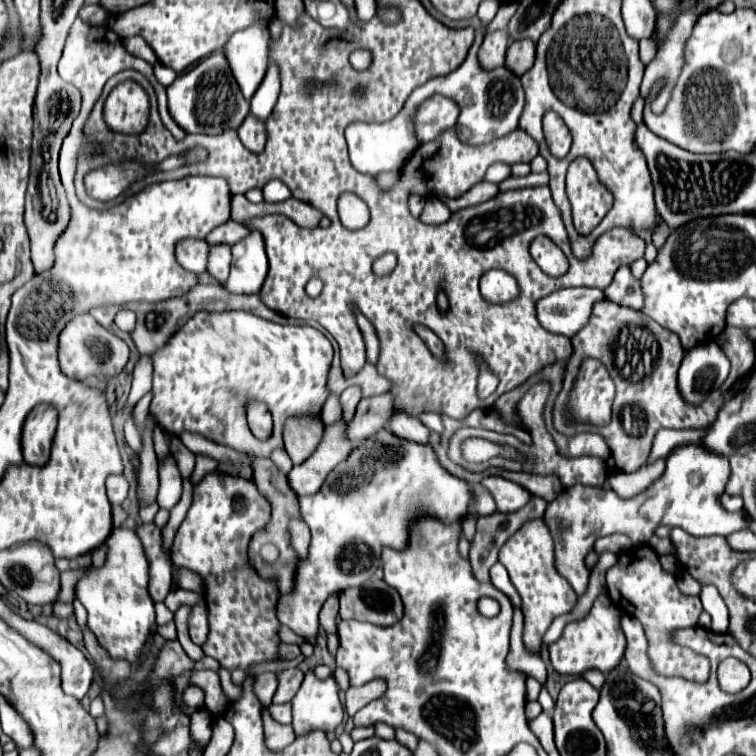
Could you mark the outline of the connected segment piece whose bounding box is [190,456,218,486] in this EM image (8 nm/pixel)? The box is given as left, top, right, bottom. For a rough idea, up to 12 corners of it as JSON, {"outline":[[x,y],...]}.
{"outline":[[206,456],[196,458],[192,486],[202,480],[208,472],[218,468],[218,462],[206,458]]}

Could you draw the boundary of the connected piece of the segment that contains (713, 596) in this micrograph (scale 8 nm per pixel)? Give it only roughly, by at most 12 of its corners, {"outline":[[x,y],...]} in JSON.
{"outline":[[702,586],[700,600],[712,616],[712,632],[726,632],[728,610],[714,586]]}

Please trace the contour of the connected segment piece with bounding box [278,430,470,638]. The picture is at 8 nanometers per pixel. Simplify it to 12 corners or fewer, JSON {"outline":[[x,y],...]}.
{"outline":[[360,444],[298,498],[312,540],[278,620],[326,598],[406,546],[414,504],[458,522],[470,486],[428,444]]}

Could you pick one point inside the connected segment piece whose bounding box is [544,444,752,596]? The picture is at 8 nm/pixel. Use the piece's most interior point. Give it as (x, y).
(681, 496)

